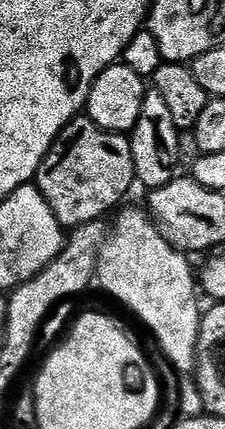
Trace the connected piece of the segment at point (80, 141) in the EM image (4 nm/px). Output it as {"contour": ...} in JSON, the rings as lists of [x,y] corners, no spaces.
{"contour":[[[77,117],[62,128],[60,136],[48,151],[48,156],[36,171],[34,180],[35,186],[39,187],[46,197],[50,209],[54,209],[54,217],[58,217],[58,221],[66,229],[81,227],[94,222],[95,219],[104,219],[107,211],[115,212],[121,206],[119,203],[123,201],[124,194],[131,189],[132,183],[136,182],[131,138],[119,131],[102,129],[87,117]]]}

